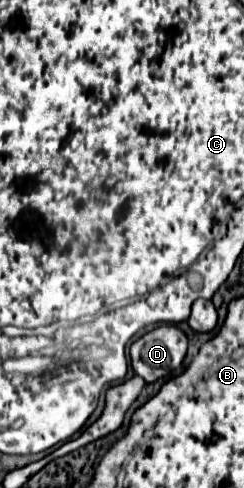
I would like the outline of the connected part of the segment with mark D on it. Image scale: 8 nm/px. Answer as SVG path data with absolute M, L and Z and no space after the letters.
M159 326L129 348L131 366L145 382L155 382L177 370L187 352L187 336L177 326Z

